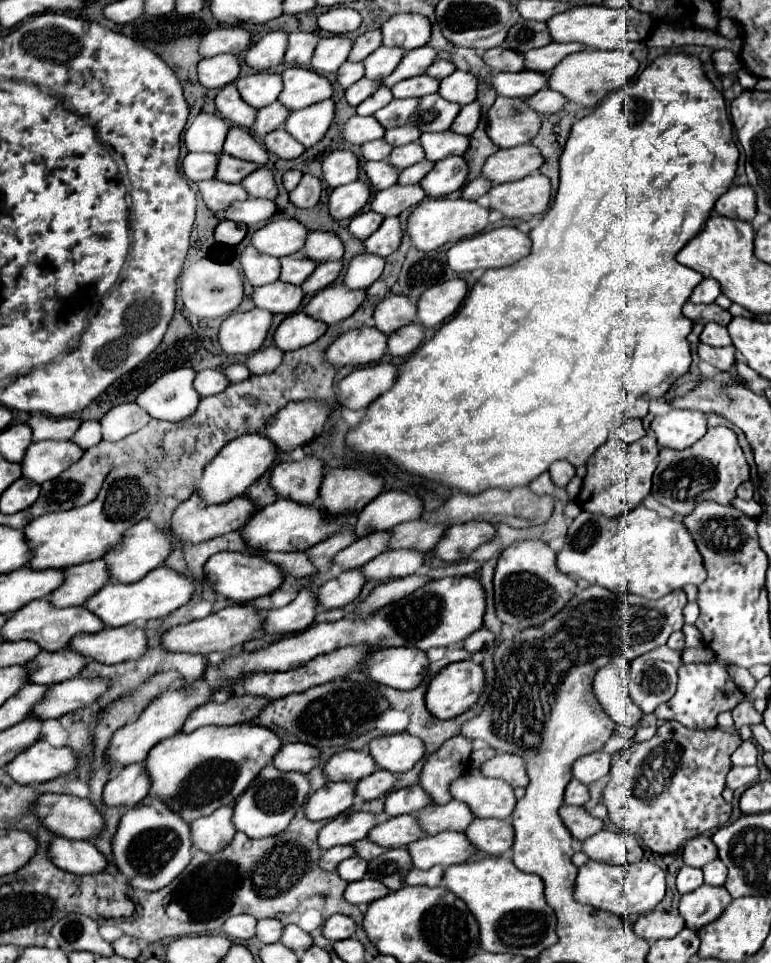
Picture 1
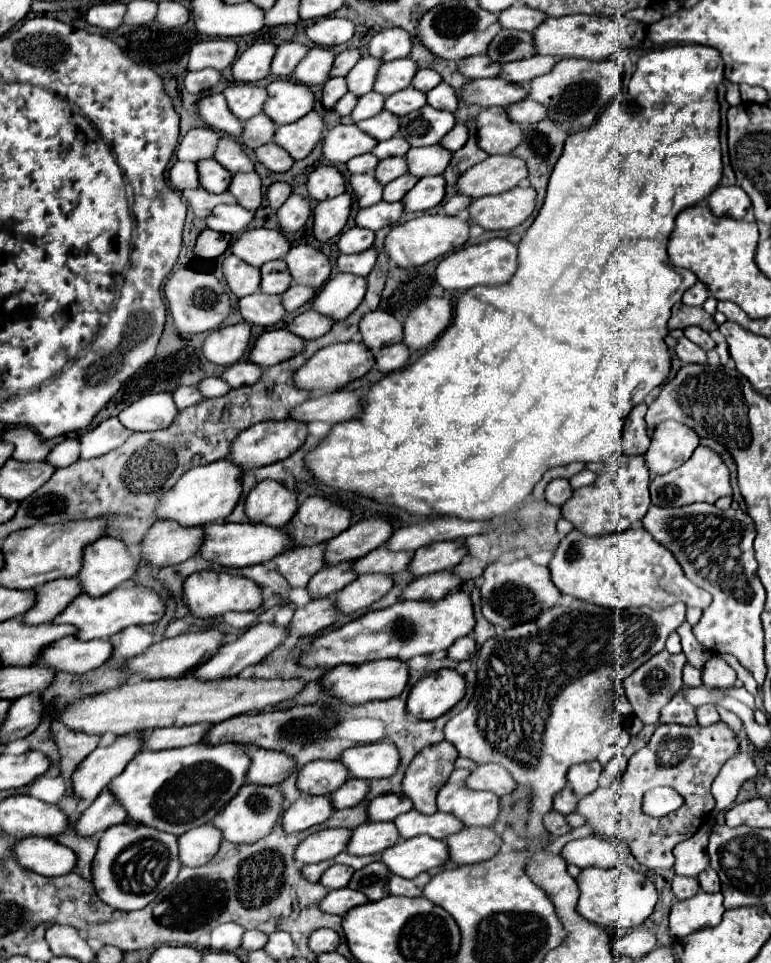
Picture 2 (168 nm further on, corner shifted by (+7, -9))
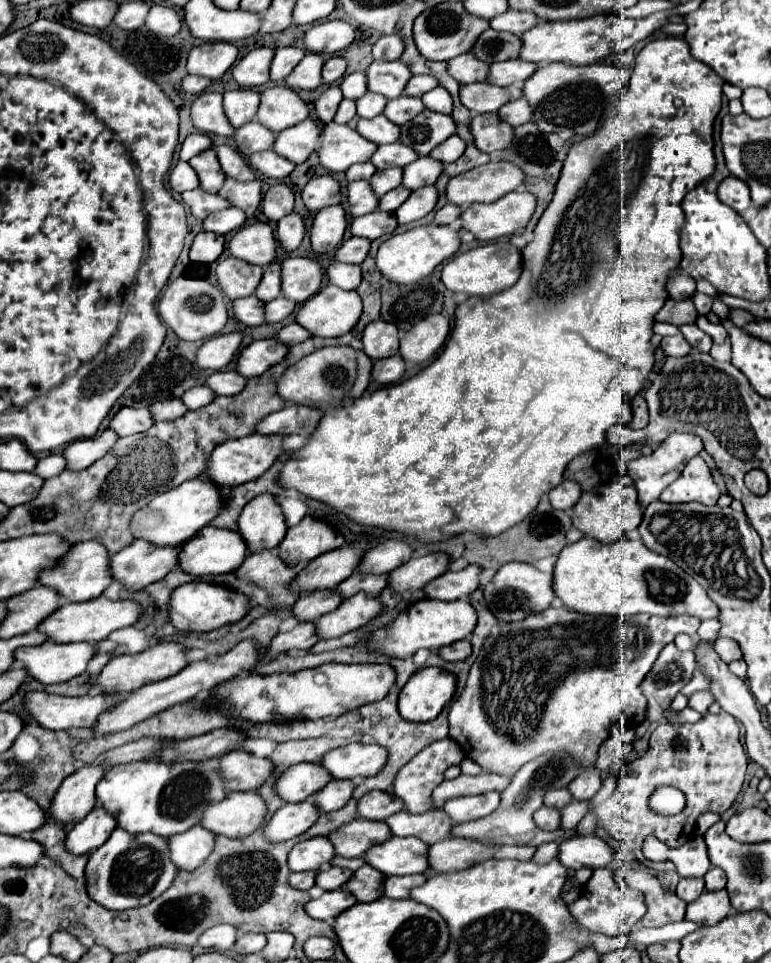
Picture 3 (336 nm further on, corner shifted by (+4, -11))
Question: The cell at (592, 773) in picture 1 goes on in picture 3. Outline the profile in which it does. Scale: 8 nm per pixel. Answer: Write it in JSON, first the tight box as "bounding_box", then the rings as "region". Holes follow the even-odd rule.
{"bounding_box":[569,767,601,801],"region":[[[591,767],[581,771],[571,783],[569,783],[569,791],[577,801],[587,801],[591,799],[601,787],[601,773],[599,769]]]}

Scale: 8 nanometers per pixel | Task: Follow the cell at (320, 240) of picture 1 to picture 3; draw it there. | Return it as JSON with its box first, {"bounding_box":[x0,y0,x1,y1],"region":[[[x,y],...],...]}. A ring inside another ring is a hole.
{"bounding_box":[281,257,323,303],"region":[[[289,257],[283,261],[283,285],[281,291],[285,297],[305,303],[313,297],[323,283],[323,269],[311,257]]]}

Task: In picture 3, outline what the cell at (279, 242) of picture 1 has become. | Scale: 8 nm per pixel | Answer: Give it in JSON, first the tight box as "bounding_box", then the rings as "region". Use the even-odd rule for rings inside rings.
{"bounding_box":[229,223,277,267],"region":[[[267,223],[243,225],[229,241],[229,251],[237,259],[265,267],[277,255],[277,241],[273,229]]]}

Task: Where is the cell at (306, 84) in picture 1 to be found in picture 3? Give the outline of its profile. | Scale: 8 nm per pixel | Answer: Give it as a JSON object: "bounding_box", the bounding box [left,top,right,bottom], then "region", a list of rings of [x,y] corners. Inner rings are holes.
{"bounding_box":[257,87,307,133],"region":[[[271,87],[261,93],[257,119],[273,133],[293,127],[307,117],[307,103],[291,87]]]}

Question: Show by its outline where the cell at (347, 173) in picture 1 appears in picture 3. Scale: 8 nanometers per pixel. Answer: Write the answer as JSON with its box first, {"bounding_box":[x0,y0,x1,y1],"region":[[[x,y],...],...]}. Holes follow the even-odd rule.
{"bounding_box":[301,175,341,211],"region":[[[319,175],[319,177],[313,177],[305,189],[301,191],[303,195],[303,201],[307,205],[307,209],[313,209],[313,211],[319,211],[323,207],[329,207],[329,205],[335,205],[341,201],[341,191],[339,191],[339,181],[333,177],[333,175]]]}

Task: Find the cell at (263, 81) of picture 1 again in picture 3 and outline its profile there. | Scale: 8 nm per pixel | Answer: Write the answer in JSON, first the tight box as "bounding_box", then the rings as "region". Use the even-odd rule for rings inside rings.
{"bounding_box":[223,89,259,127],"region":[[[235,89],[223,93],[223,109],[233,127],[241,127],[255,119],[255,111],[259,107],[259,93],[253,89]]]}

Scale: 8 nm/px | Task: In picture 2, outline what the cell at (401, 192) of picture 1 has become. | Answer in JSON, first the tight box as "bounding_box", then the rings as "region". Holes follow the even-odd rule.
{"bounding_box":[356,201,404,231],"region":[[[380,201],[372,207],[360,209],[358,215],[356,215],[356,225],[364,227],[364,229],[370,229],[370,231],[378,231],[382,227],[394,225],[402,217],[402,213],[404,213],[402,203]]]}

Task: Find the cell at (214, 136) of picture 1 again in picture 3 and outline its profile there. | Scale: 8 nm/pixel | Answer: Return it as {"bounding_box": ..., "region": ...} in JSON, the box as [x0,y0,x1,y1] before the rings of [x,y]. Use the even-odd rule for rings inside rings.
{"bounding_box":[179,133,213,161],"region":[[[191,133],[183,141],[181,151],[179,151],[179,157],[181,157],[181,161],[189,161],[189,159],[193,159],[195,155],[199,155],[199,153],[203,153],[207,149],[213,149],[211,137],[205,135],[205,133]]]}

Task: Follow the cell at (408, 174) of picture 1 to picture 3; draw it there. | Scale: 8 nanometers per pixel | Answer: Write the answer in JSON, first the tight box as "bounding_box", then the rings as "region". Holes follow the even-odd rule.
{"bounding_box":[379,185,411,213],"region":[[[399,185],[397,189],[393,189],[393,191],[389,191],[389,193],[385,193],[385,195],[381,197],[379,209],[381,209],[381,211],[391,211],[391,213],[393,213],[403,201],[407,201],[409,195],[411,195],[411,191],[409,191],[407,187]]]}

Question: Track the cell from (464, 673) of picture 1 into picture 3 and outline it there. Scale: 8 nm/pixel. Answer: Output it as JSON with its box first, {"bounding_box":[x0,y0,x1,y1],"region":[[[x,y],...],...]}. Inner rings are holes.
{"bounding_box":[399,667,457,721],"region":[[[439,667],[419,669],[399,695],[399,713],[407,721],[431,721],[453,699],[457,677]]]}

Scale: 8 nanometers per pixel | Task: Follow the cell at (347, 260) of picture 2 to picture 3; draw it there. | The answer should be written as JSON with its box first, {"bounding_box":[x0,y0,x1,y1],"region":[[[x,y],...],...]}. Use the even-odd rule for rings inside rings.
{"bounding_box":[327,261,361,289],"region":[[[333,261],[327,267],[327,277],[331,285],[337,285],[341,289],[357,289],[361,283],[361,267],[359,265],[347,265],[341,261]]]}

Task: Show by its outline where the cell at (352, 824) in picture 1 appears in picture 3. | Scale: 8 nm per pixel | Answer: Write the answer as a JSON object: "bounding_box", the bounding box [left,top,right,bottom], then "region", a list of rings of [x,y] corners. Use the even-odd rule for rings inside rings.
{"bounding_box":[289,837,335,871],"region":[[[313,837],[301,841],[289,853],[291,871],[317,871],[331,863],[335,857],[335,847],[327,837]]]}

